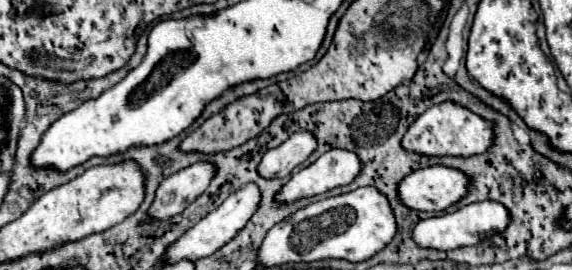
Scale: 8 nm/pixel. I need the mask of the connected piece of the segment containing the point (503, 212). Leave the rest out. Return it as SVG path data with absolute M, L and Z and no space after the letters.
M491 200L475 202L475 204L459 208L457 212L451 212L451 214L441 214L441 216L419 220L413 230L413 242L421 248L455 250L455 248L463 248L463 246L473 246L473 244L481 242L483 238L491 238L493 234L505 230L507 222L509 222L509 214L503 204L491 202Z

